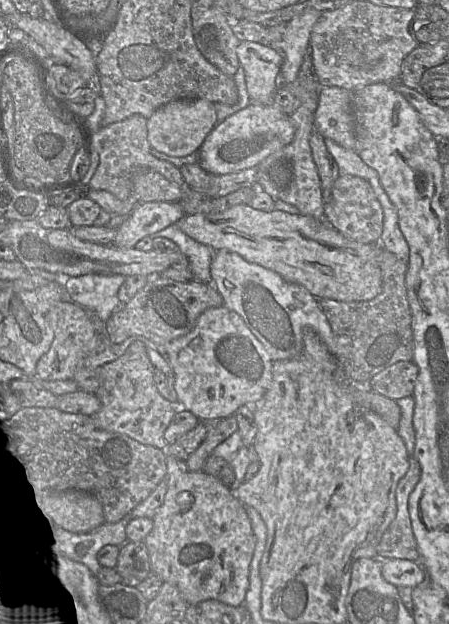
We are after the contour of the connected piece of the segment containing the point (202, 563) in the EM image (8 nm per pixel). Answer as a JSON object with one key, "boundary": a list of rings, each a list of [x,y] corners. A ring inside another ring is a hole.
{"boundary":[[[166,456],[165,460],[167,491],[162,505],[157,509],[152,518],[153,527],[143,540],[149,554],[152,572],[156,573],[163,582],[175,585],[189,605],[208,599],[215,599],[231,606],[245,605],[244,602],[250,584],[250,565],[256,546],[255,535],[245,505],[234,495],[230,488],[226,487],[214,476],[205,473],[203,470],[190,472],[186,469],[184,461],[180,461],[172,456]]]}

